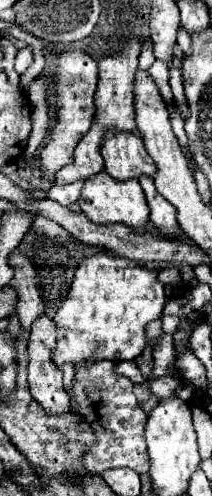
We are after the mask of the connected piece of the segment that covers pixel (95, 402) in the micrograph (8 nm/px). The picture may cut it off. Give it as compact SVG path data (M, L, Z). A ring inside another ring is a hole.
M96 363L96 367L84 367L80 375L74 375L72 391L76 395L78 413L82 413L96 433L94 447L84 457L84 467L90 473L100 473L114 467L130 467L140 475L148 471L148 451L144 443L146 415L140 411L130 379L112 371L114 363Z

